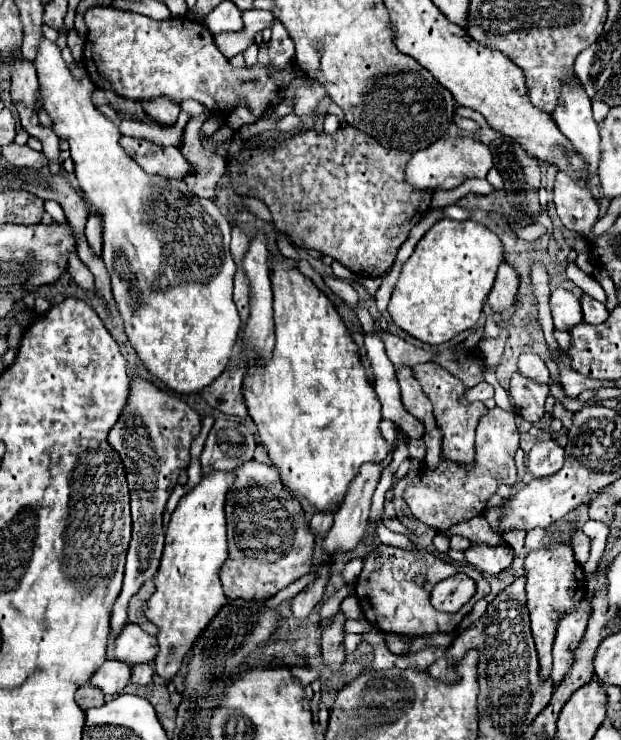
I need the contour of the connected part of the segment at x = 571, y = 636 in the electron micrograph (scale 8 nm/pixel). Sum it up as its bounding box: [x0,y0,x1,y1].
[550,595,590,685]

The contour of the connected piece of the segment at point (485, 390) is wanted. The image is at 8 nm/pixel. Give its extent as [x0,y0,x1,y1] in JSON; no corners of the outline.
[462,381,494,403]

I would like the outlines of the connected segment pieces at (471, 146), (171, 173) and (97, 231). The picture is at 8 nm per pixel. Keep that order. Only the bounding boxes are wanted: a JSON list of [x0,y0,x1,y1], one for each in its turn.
[[406,137,492,189],[120,135,190,179],[86,211,102,257]]

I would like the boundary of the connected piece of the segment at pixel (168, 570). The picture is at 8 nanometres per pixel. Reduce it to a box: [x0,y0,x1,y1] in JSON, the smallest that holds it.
[144,471,232,681]

